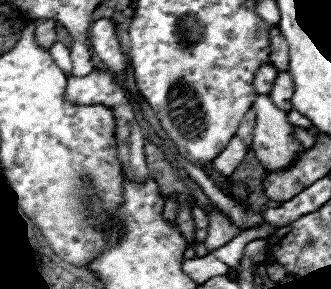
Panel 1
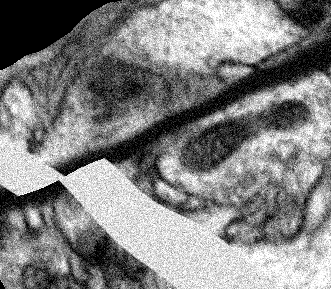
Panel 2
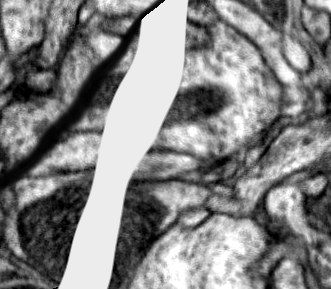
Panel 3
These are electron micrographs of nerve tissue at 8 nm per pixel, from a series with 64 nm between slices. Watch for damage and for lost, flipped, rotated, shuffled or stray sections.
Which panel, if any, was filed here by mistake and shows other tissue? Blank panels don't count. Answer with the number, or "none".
none

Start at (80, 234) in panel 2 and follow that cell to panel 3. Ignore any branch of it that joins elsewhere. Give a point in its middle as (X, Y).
(35, 127)

